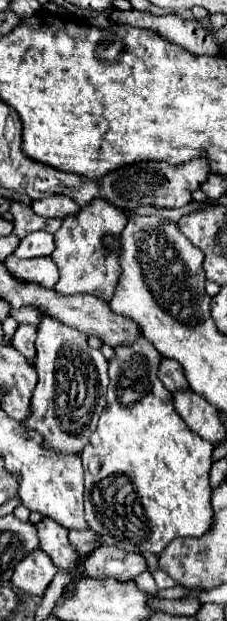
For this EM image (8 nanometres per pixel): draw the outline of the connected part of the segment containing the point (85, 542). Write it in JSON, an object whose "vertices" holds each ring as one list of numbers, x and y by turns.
{"vertices":[[92,529,70,531,70,543,76,547,78,555,86,555,96,549,96,533]]}

